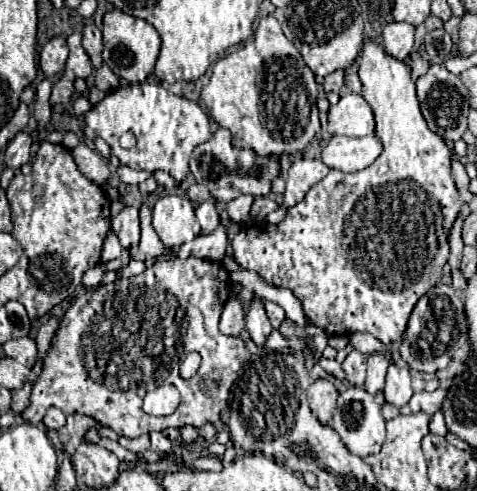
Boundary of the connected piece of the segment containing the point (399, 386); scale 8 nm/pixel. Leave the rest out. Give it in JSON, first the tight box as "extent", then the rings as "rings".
{"extent":[383,363,413,407],"rings":[[[391,363],[387,371],[387,383],[385,383],[383,393],[385,393],[387,403],[395,407],[403,407],[413,395],[409,367],[397,367],[395,363]]]}

